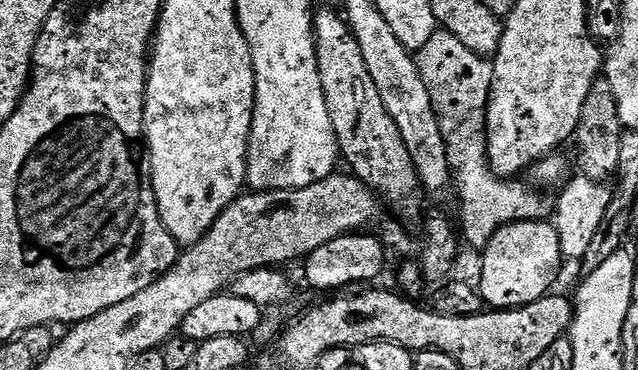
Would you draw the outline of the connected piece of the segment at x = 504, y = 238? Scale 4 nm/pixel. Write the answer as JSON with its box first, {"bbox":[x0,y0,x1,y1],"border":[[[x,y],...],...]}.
{"bbox":[478,220,564,310],"border":[[[543,220],[518,221],[500,228],[482,251],[482,258],[484,265],[480,268],[478,291],[483,303],[492,310],[521,308],[549,295],[553,291],[552,283],[555,282],[556,275],[560,272],[560,264],[564,260],[555,224]]]}

